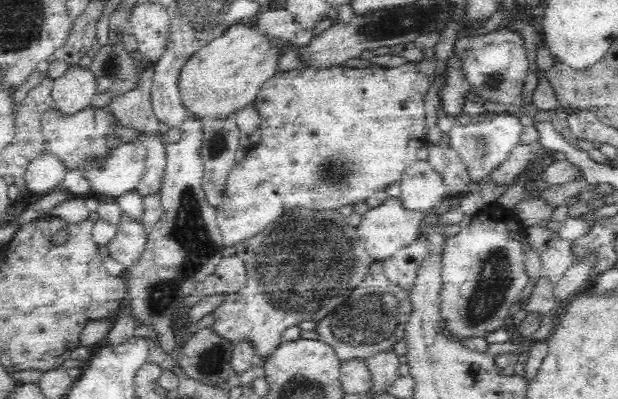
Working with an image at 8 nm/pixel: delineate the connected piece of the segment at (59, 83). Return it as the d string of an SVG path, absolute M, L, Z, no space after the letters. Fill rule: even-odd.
M70 65L69 70L63 76L55 78L51 82L51 110L57 111L57 115L63 119L75 117L91 106L92 98L96 96L96 92L97 84L93 81L93 75L88 69Z

